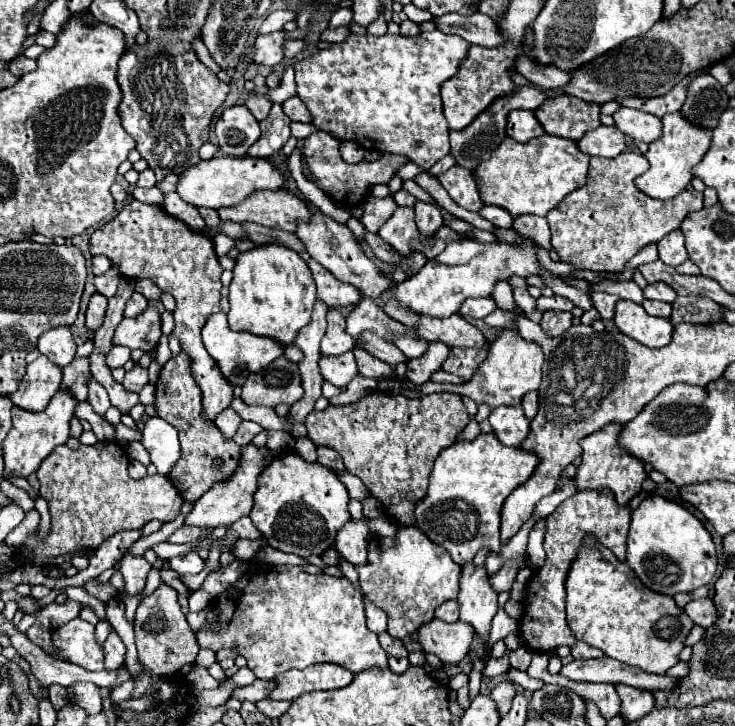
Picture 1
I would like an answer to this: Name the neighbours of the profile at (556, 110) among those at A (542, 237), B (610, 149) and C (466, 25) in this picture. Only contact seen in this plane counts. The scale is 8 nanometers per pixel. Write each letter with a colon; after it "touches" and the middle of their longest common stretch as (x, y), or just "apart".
A: apart
B: touches (588, 132)
C: apart

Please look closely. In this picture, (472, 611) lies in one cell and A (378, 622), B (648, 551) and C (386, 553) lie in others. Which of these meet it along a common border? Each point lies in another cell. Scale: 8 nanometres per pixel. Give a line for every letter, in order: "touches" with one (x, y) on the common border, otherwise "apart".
A: apart
B: apart
C: touches (458, 582)

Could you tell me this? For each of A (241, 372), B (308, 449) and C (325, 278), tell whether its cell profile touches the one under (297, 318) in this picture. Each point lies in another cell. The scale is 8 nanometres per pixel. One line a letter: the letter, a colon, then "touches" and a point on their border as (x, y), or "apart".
A: touches (253, 333)
B: apart
C: touches (312, 279)

